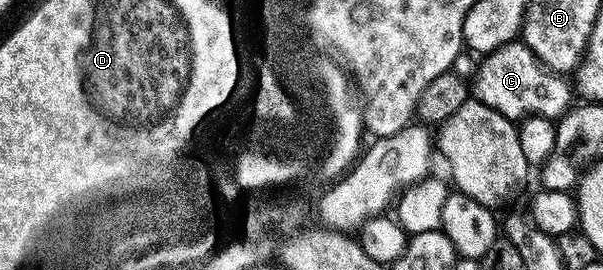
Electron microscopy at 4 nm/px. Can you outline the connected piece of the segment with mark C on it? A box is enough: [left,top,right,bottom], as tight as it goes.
[478,41,572,121]

